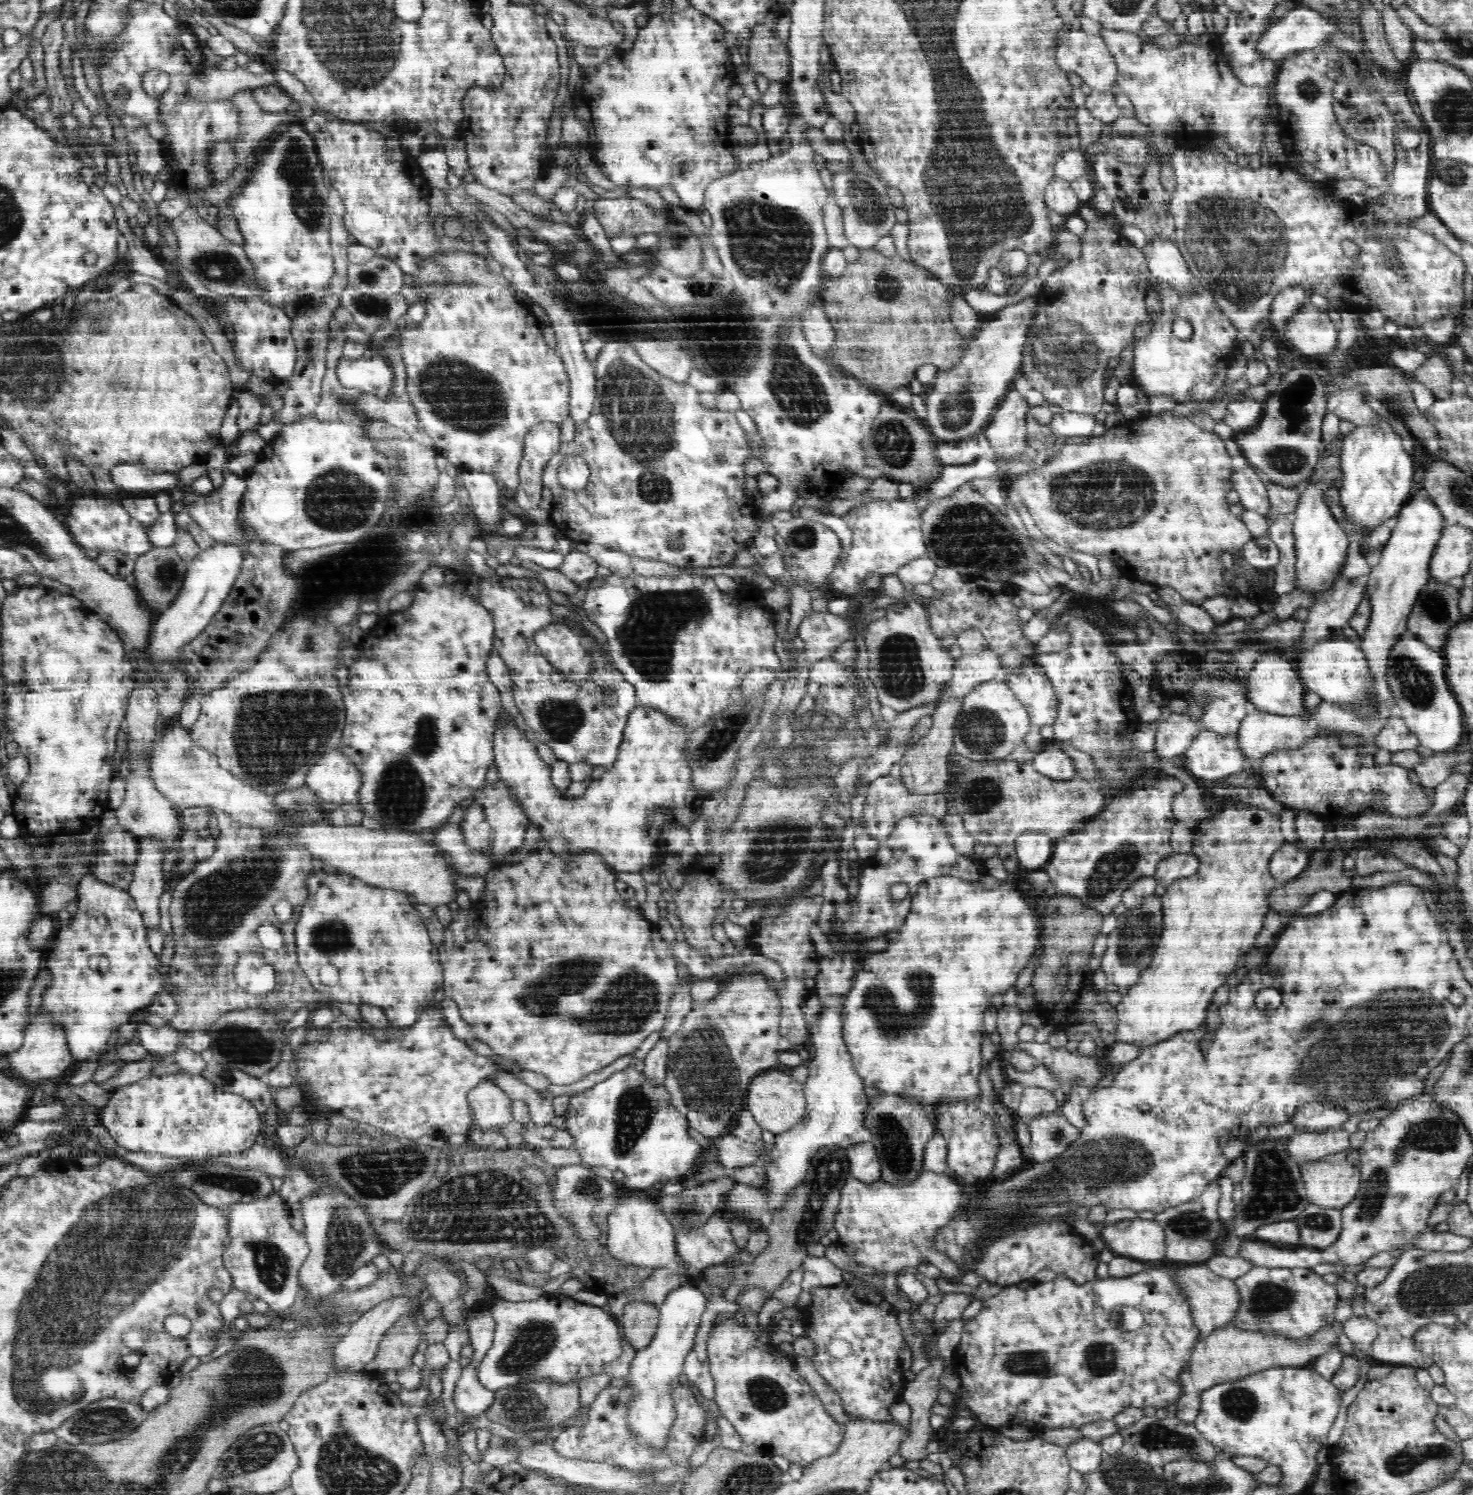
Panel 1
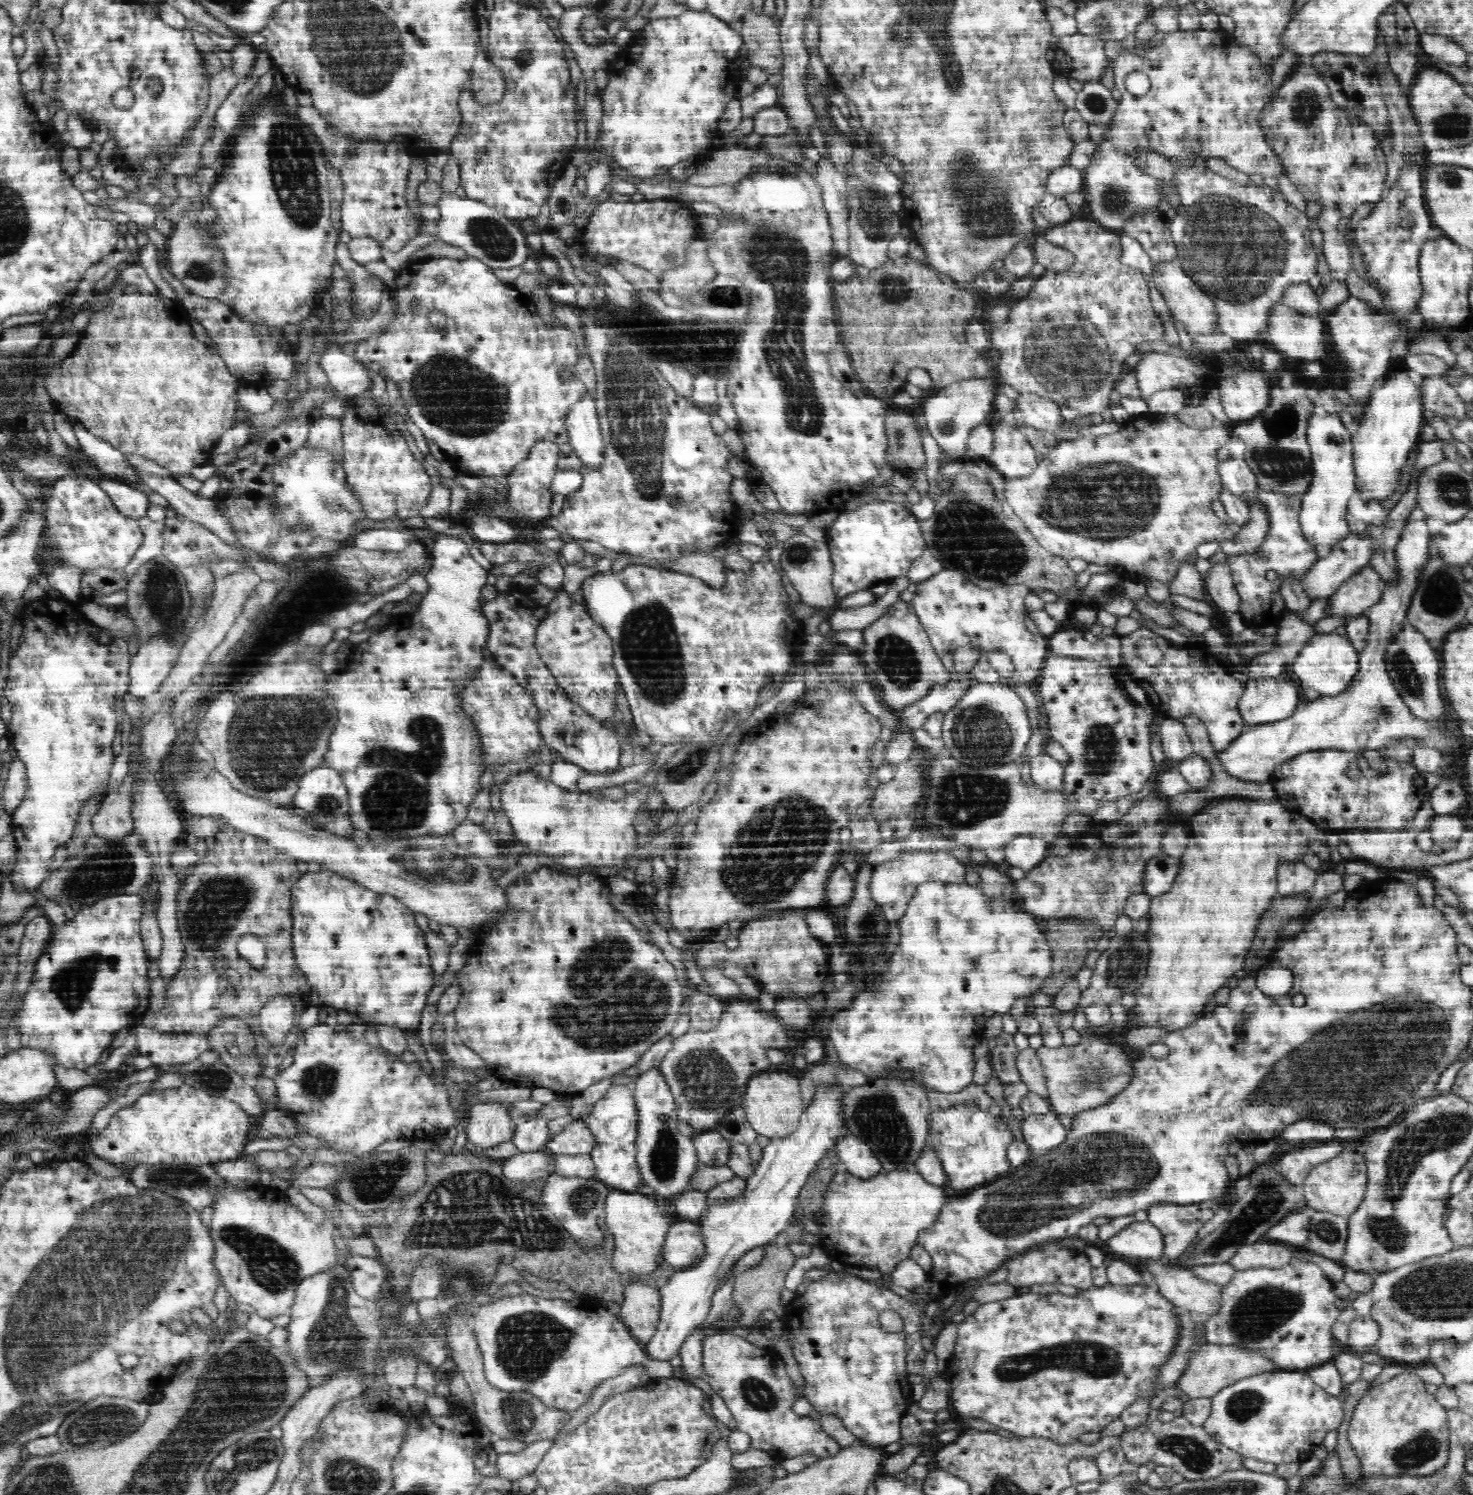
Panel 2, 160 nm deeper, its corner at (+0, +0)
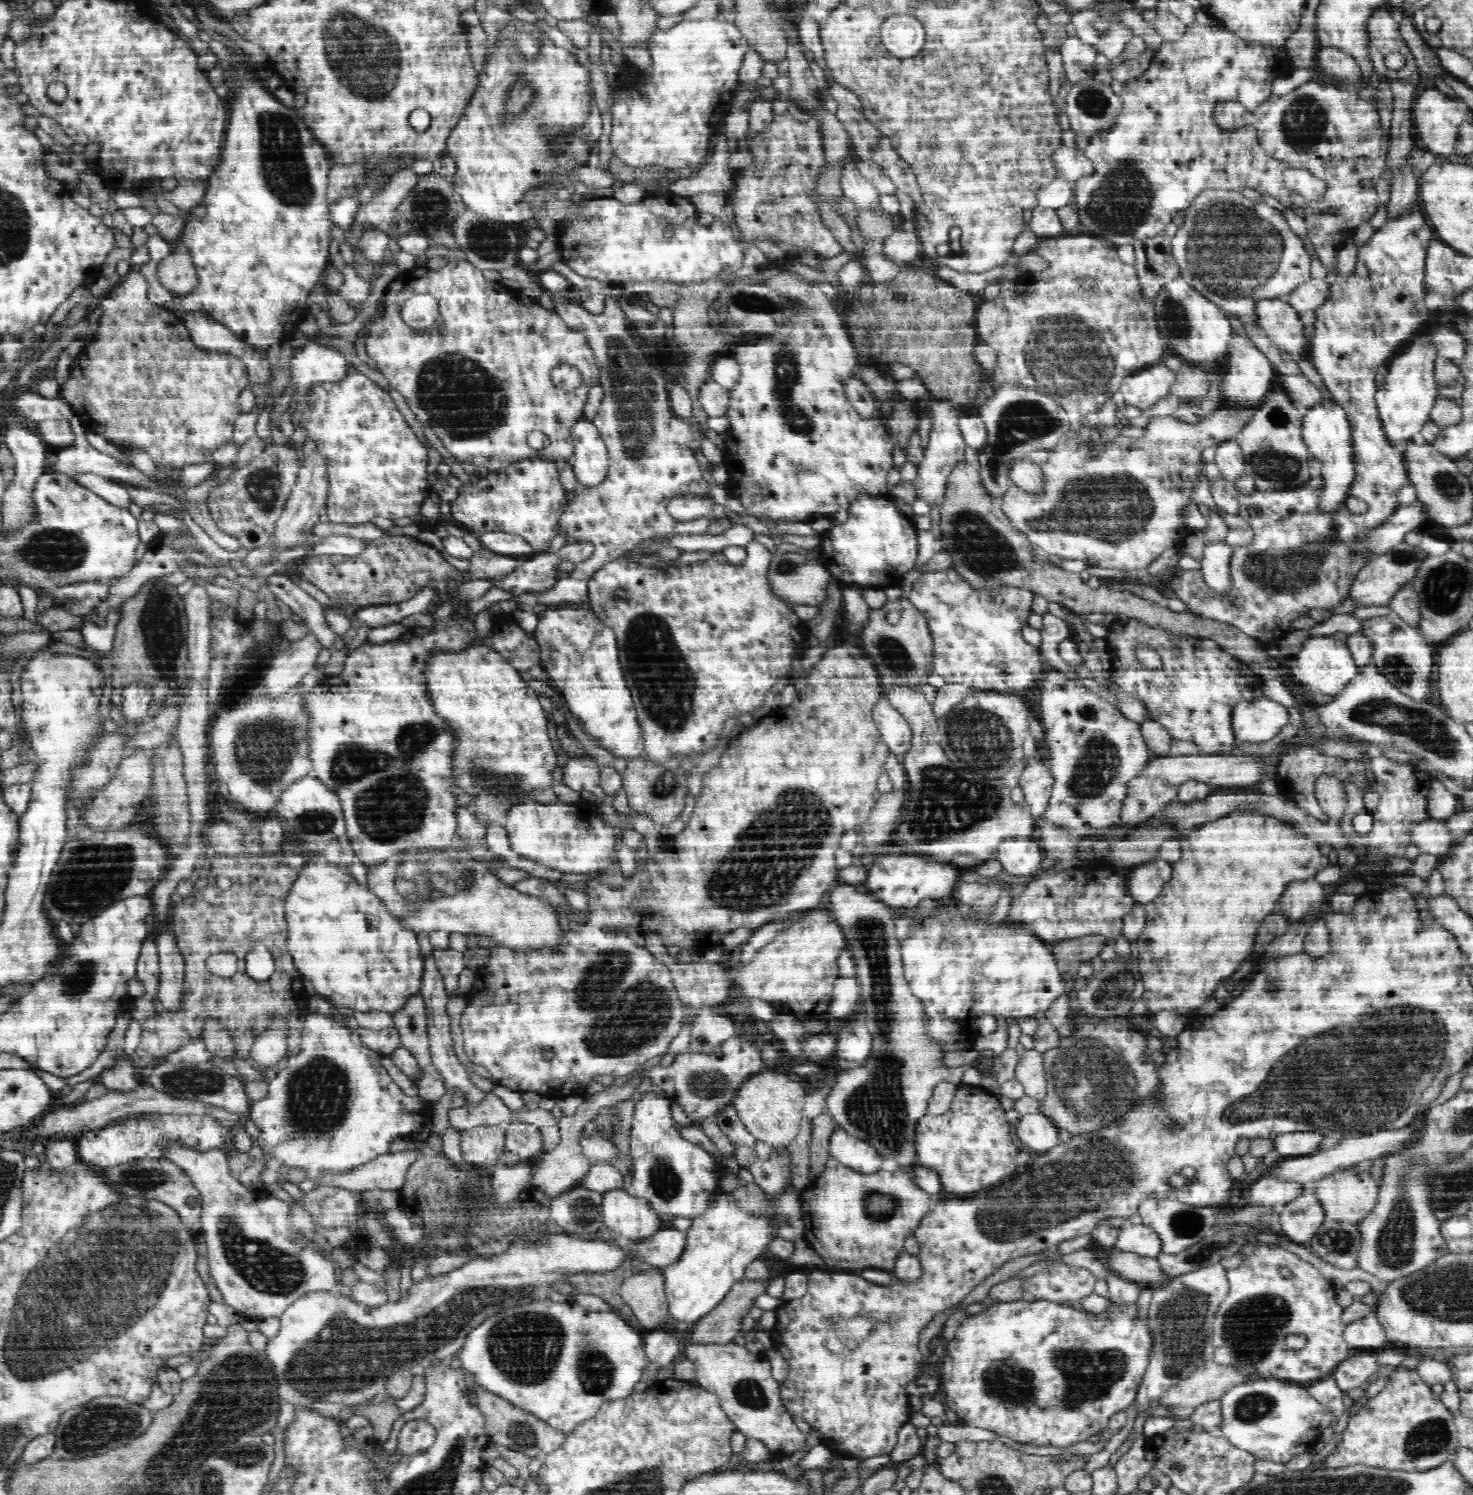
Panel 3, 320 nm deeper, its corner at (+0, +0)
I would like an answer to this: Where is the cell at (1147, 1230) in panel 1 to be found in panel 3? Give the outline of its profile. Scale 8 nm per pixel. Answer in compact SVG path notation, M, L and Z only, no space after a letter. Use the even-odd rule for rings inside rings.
M1128 1224L1122 1226L1114 1244L1119 1251L1156 1258L1162 1253L1162 1239L1147 1224Z

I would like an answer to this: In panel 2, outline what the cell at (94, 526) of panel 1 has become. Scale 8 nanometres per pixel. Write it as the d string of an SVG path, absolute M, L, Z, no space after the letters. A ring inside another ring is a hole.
M89 473L67 476L51 483L43 483L42 502L46 512L46 530L39 545L40 566L71 566L84 571L96 568L123 570L133 560L144 543L138 520L119 512L108 494Z

